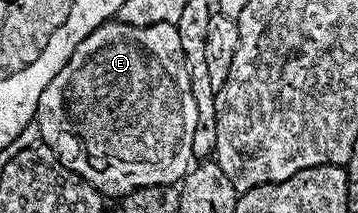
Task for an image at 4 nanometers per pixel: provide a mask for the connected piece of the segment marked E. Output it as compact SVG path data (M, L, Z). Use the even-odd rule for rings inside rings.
M118 20L104 22L95 32L91 32L75 48L75 52L69 58L69 62L43 88L43 96L39 96L35 121L41 130L40 141L54 150L57 159L69 170L74 170L80 178L90 182L102 196L117 194L124 196L139 188L148 186L171 186L180 183L191 169L194 161L193 149L191 148L191 136L195 136L195 96L191 92L191 80L189 70L185 67L185 53L183 44L179 44L179 32L176 25L171 23L153 23L149 27L133 27L131 24Z

